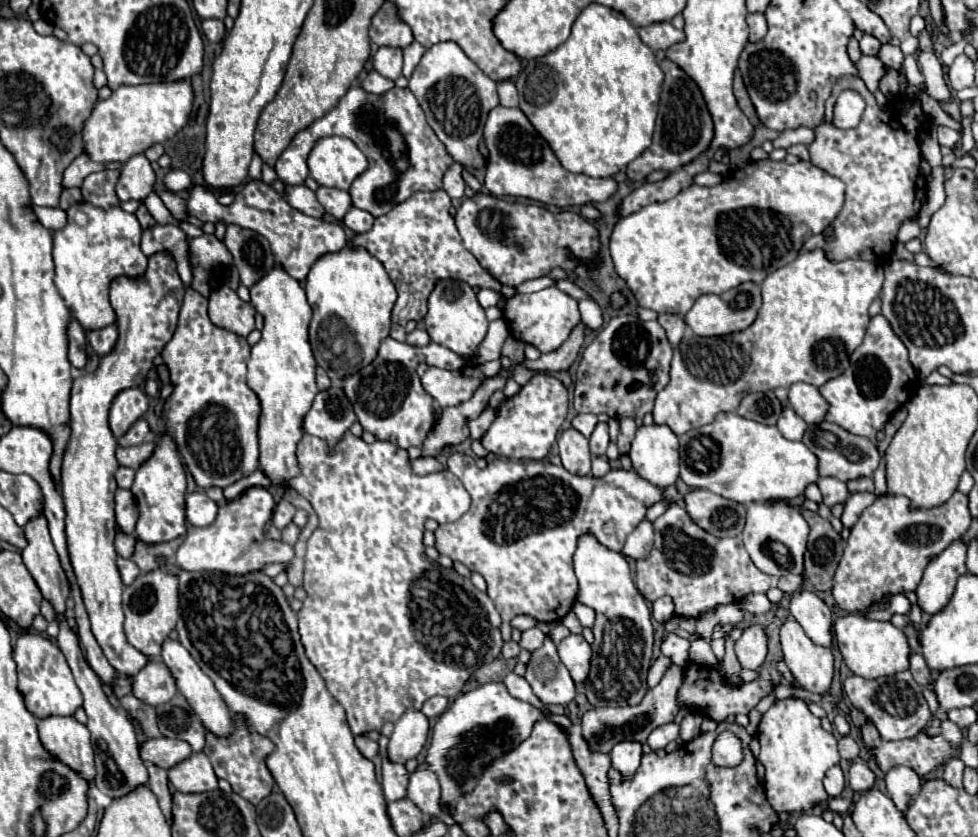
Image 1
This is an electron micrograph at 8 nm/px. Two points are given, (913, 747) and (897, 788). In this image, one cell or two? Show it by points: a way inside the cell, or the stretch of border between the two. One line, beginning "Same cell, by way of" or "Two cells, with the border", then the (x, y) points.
Two cells, with the border (883, 775), (885, 773), (888, 773), (892, 768), (903, 765), (903, 767), (910, 767), (914, 770), (917, 770), (918, 774), (924, 778)

